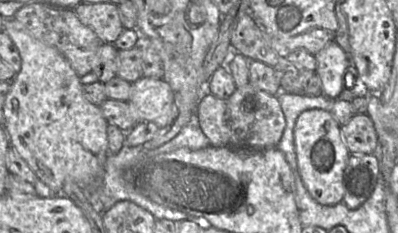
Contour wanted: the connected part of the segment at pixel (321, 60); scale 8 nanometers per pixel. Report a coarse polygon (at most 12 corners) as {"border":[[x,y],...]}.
{"border":[[337,42],[315,55],[324,95],[337,99],[351,63]]}

